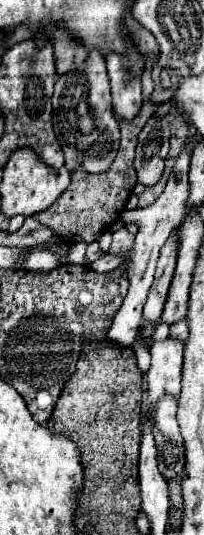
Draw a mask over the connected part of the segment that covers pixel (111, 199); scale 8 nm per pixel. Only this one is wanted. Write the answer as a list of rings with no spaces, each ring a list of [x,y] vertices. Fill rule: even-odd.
[[[148,101],[146,105],[142,105],[142,113],[138,113],[138,117],[126,125],[124,121],[120,121],[120,131],[122,131],[122,141],[120,141],[120,149],[118,149],[118,157],[114,161],[114,165],[110,167],[108,173],[100,173],[100,175],[92,175],[92,173],[82,173],[82,169],[72,173],[72,183],[66,189],[66,193],[62,193],[62,197],[50,207],[46,209],[46,213],[40,213],[36,219],[50,227],[64,243],[78,243],[78,241],[86,241],[92,243],[94,235],[100,231],[108,231],[110,225],[120,217],[126,199],[130,197],[134,185],[136,185],[136,177],[134,177],[134,151],[136,151],[136,141],[138,141],[138,133],[142,131],[142,127],[146,125],[146,121],[152,117],[152,113],[156,111],[156,105],[152,101]]]

